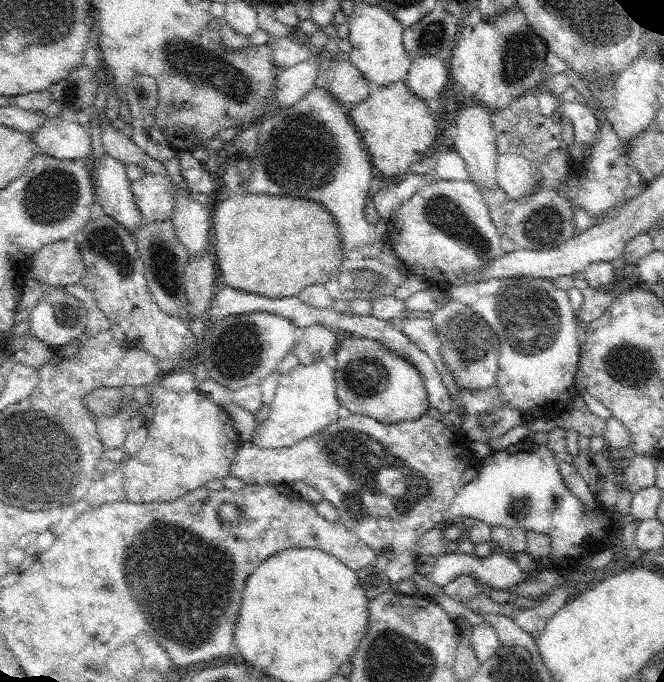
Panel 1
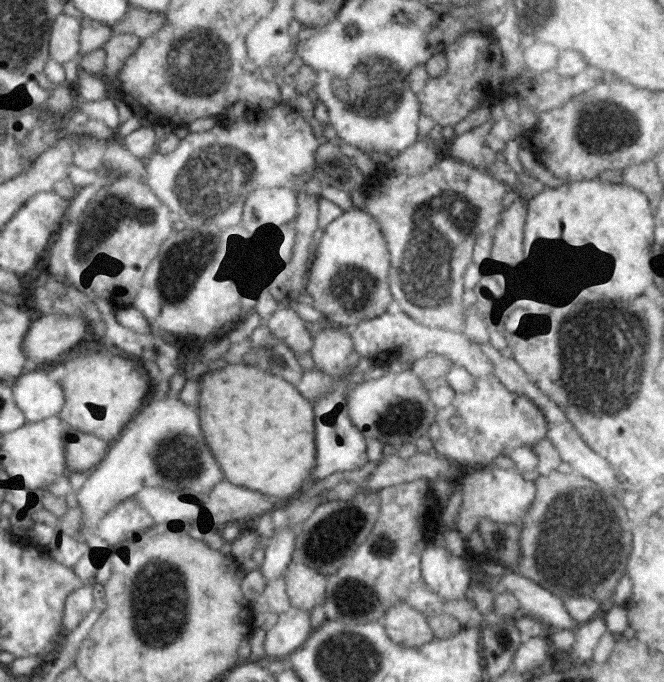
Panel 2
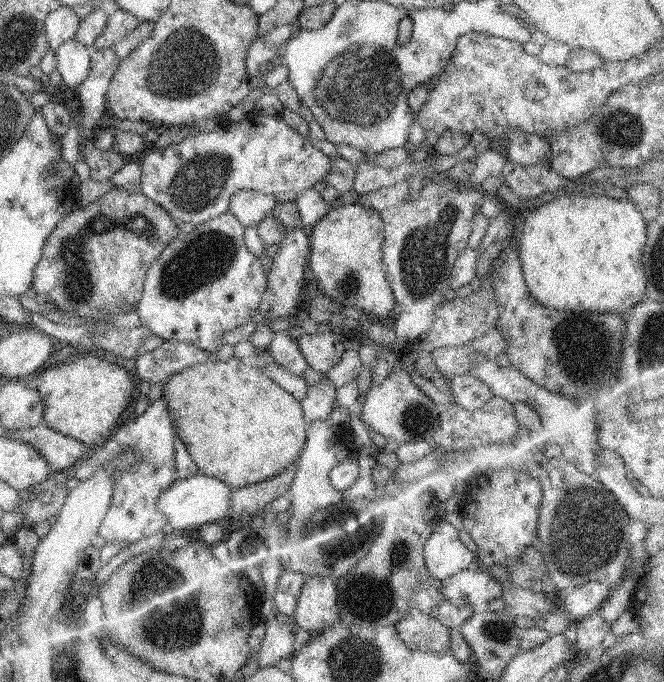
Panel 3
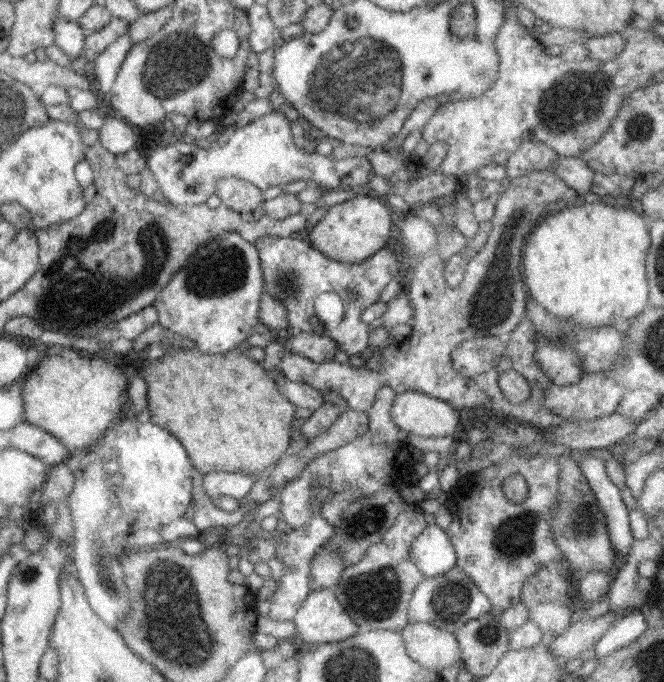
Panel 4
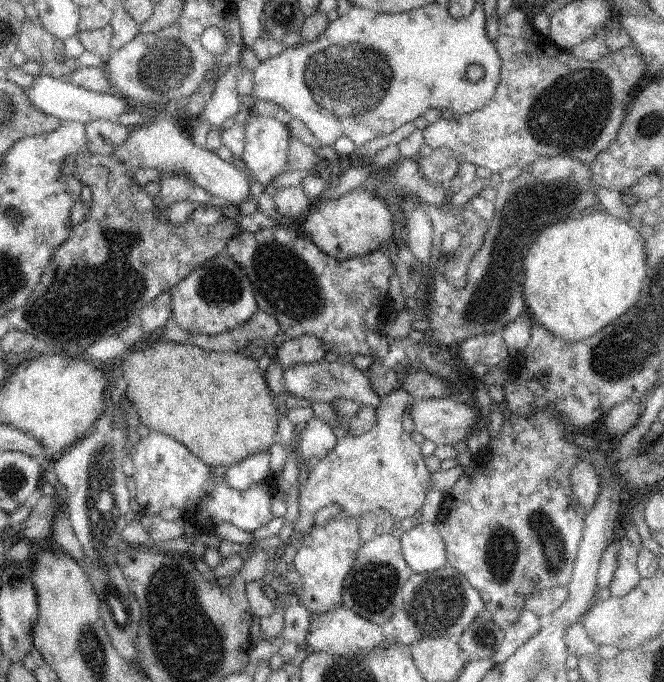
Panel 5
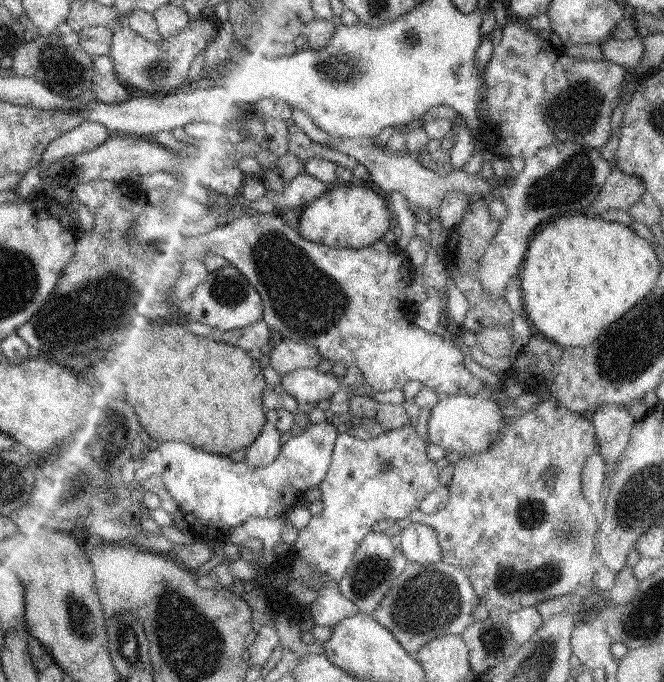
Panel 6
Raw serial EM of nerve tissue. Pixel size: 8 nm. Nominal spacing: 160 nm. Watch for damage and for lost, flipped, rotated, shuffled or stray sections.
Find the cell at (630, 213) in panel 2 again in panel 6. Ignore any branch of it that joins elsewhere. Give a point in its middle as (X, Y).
(578, 275)

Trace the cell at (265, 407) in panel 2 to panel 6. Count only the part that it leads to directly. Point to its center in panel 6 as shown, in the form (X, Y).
(188, 389)

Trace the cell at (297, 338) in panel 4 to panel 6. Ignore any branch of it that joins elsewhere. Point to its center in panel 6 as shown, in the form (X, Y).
(288, 355)

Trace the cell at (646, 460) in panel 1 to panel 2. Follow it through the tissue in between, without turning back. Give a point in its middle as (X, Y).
(307, 13)

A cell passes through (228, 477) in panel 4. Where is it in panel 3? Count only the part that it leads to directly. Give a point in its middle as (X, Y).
(189, 504)

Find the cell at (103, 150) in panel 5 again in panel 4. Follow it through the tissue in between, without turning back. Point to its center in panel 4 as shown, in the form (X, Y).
(117, 138)

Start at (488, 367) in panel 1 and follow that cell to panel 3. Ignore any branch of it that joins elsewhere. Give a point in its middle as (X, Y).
(248, 206)

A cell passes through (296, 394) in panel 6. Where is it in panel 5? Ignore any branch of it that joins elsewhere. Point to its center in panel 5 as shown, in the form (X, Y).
(321, 382)

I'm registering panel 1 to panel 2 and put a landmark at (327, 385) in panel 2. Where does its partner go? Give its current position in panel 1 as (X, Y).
(296, 315)

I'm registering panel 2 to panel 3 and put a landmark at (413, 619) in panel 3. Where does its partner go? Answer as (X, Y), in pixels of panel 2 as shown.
(408, 621)

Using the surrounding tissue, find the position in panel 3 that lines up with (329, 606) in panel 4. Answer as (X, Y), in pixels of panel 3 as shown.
(334, 604)

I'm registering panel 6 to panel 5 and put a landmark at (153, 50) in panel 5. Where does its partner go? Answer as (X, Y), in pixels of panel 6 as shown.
(151, 54)

